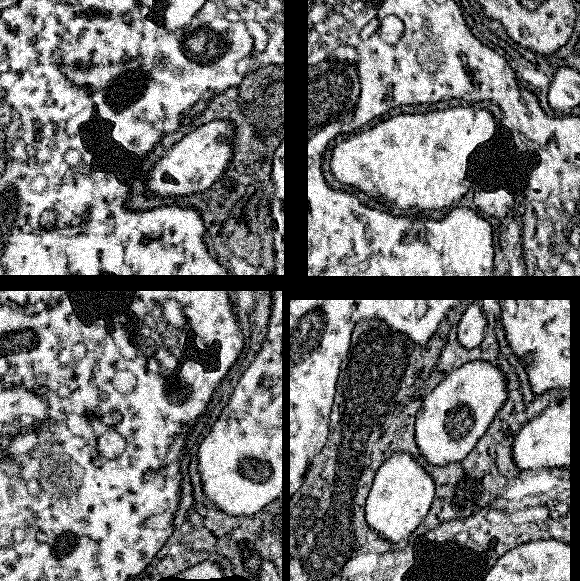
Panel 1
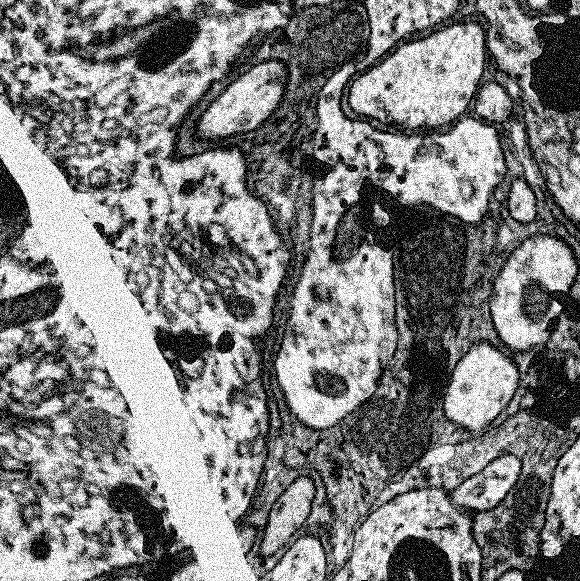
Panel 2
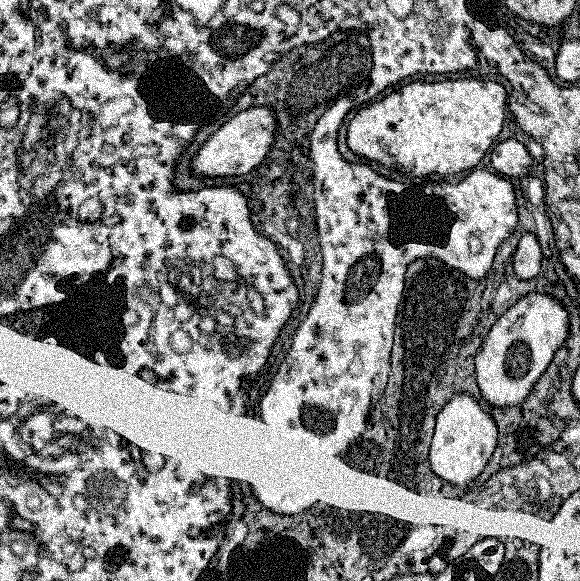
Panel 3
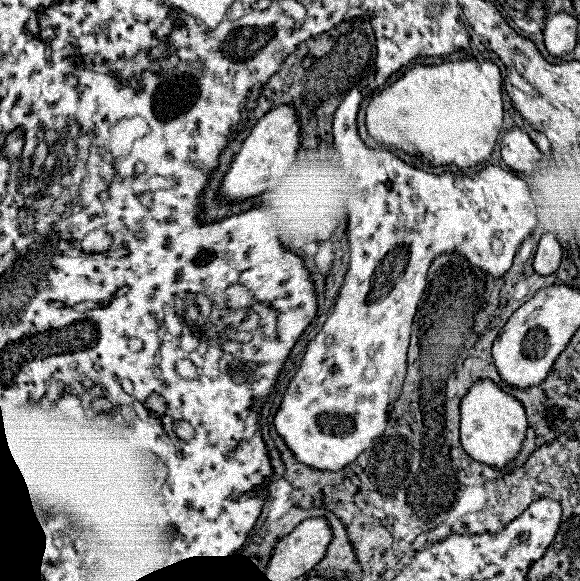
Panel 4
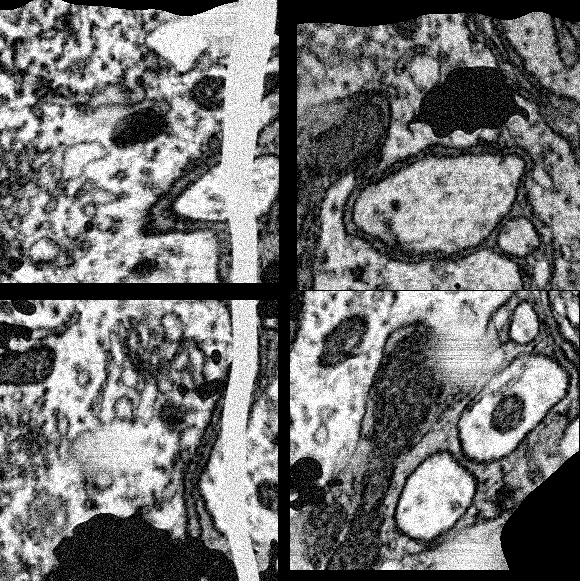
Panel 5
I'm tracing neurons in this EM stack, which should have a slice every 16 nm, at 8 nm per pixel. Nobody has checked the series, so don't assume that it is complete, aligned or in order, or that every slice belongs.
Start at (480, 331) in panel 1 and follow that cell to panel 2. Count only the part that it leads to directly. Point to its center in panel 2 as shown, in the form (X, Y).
(522, 206)

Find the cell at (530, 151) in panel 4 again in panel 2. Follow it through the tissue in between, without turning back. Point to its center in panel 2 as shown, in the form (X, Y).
(492, 103)

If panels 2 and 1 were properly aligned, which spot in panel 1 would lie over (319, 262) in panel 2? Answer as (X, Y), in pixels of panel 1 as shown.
(273, 352)

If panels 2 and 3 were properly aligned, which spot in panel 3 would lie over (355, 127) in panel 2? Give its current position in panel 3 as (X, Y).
(356, 173)

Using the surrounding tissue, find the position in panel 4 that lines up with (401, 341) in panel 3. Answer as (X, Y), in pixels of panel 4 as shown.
(416, 339)

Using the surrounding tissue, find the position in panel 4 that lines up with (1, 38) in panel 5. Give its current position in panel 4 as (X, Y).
(21, 7)

